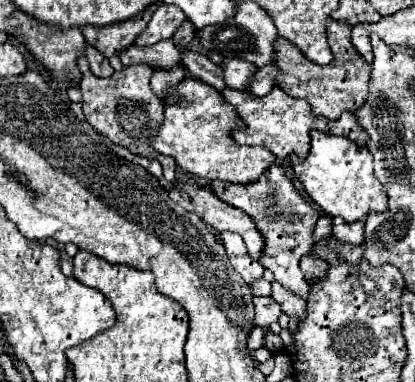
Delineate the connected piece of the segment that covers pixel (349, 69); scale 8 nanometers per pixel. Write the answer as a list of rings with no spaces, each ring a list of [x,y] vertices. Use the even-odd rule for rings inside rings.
[[[332,20],[328,24],[328,44],[334,54],[334,62],[328,66],[312,66],[312,62],[304,60],[302,54],[296,52],[296,46],[292,46],[288,40],[284,40],[284,38],[276,40],[276,66],[282,70],[282,74],[276,78],[276,84],[288,96],[308,100],[314,114],[326,116],[330,120],[338,120],[344,112],[356,112],[356,108],[360,108],[360,104],[364,104],[364,100],[368,96],[370,70],[362,70],[362,64],[358,64],[362,60],[362,56],[352,46],[350,32],[352,32],[350,24],[336,22],[336,20]],[[290,54],[292,54],[294,64],[290,64]],[[296,56],[300,56],[300,60],[304,60],[306,64],[300,60],[296,64]]]

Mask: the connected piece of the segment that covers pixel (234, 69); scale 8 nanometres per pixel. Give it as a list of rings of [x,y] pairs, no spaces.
[[[228,58],[222,64],[224,70],[224,80],[228,88],[234,90],[248,90],[254,74],[256,74],[256,66],[248,64],[246,60],[236,60],[236,58]]]

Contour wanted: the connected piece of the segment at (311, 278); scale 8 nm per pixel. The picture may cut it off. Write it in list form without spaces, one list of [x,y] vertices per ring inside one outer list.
[[[310,252],[302,256],[300,260],[300,270],[304,272],[304,278],[310,282],[310,284],[316,284],[318,278],[324,276],[324,272],[328,272],[328,264],[324,264],[324,260],[312,256]]]

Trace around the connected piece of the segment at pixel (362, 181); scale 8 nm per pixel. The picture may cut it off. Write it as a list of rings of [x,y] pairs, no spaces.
[[[312,132],[312,148],[304,162],[292,162],[296,178],[302,182],[308,196],[328,216],[340,216],[348,224],[366,220],[372,212],[384,212],[388,208],[388,196],[384,186],[374,176],[372,154],[366,146],[358,146],[348,138],[336,138],[322,132]]]

